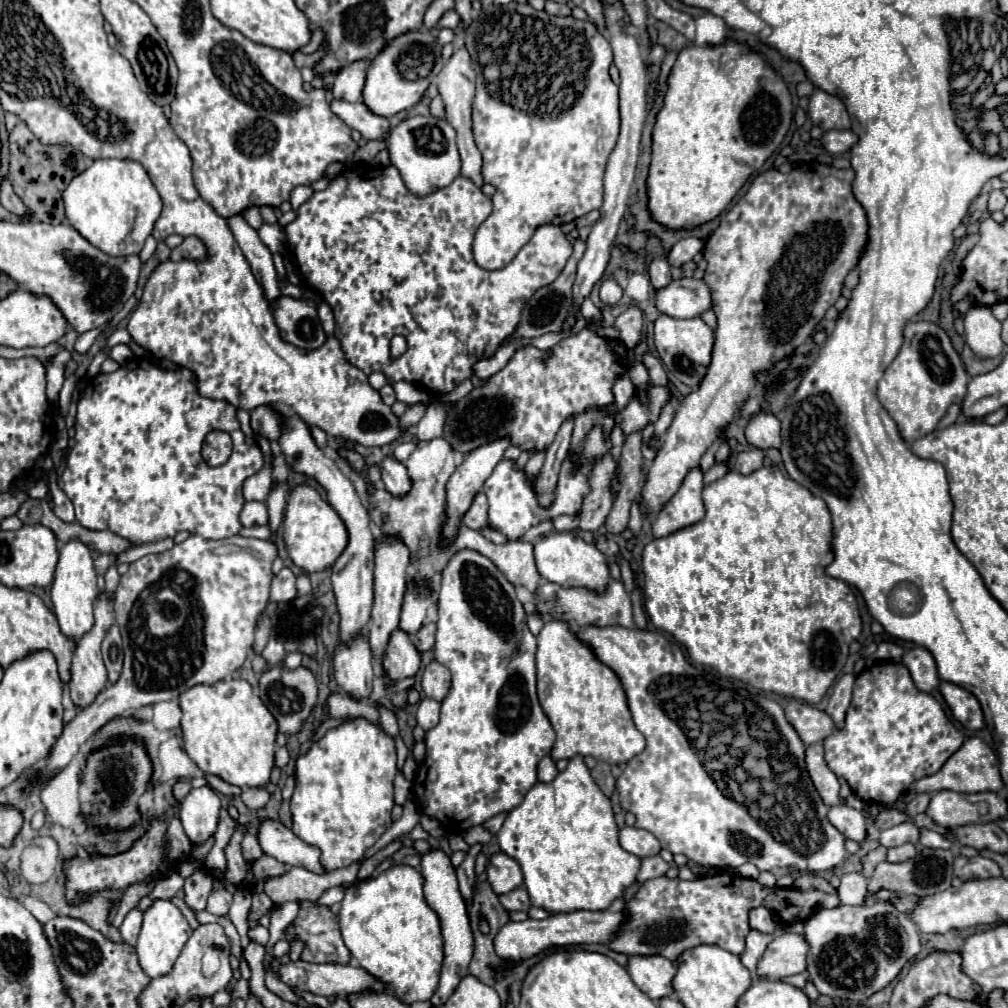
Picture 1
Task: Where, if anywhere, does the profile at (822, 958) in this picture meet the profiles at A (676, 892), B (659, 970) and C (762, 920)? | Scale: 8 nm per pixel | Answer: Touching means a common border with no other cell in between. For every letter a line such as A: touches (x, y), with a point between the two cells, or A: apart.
A: touches (822, 908)
B: apart
C: apart

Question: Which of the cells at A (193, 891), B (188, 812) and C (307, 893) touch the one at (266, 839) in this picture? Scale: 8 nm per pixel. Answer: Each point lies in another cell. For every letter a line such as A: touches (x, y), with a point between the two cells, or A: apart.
A: apart
B: apart
C: touches (307, 869)

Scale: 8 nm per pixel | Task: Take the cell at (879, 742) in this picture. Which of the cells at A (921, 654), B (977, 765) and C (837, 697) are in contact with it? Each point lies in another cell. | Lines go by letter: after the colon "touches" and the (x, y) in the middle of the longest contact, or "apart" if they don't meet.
A: touches (912, 680)
B: touches (934, 772)
C: touches (850, 703)

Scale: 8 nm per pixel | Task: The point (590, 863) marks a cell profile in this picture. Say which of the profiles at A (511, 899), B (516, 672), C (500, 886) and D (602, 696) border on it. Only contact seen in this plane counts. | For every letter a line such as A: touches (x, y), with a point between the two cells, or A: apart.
A: touches (528, 894)
B: touches (523, 798)
C: touches (517, 864)
D: touches (575, 755)

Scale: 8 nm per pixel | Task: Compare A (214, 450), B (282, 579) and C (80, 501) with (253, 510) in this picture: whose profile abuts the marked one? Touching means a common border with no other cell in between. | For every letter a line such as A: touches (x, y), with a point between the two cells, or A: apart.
A: apart
B: apart
C: touches (239, 513)

